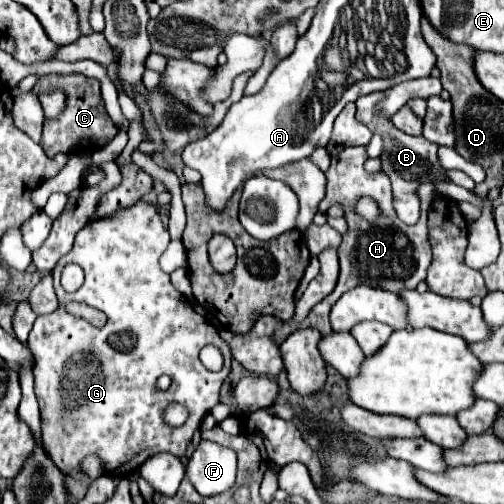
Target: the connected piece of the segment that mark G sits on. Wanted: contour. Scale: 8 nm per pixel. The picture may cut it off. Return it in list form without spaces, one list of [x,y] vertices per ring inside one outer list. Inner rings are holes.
[[[140,200],[132,208],[116,210],[112,216],[94,220],[84,226],[78,232],[70,254],[66,254],[52,270],[54,290],[60,306],[52,314],[36,318],[26,346],[36,356],[34,378],[36,398],[42,414],[42,440],[48,456],[52,456],[52,462],[68,476],[84,478],[84,474],[78,472],[78,466],[86,454],[100,456],[108,464],[108,470],[120,476],[124,476],[126,470],[136,470],[158,452],[172,452],[174,456],[182,456],[188,442],[192,440],[194,430],[200,426],[202,416],[218,404],[222,382],[230,372],[232,354],[228,344],[220,338],[218,330],[204,316],[194,312],[188,300],[172,286],[170,276],[162,272],[158,260],[168,244],[170,236],[160,220],[156,206]],[[66,264],[78,264],[86,274],[82,288],[74,294],[64,292],[60,286],[60,274]],[[70,300],[84,302],[92,308],[102,310],[108,316],[106,326],[98,330],[90,322],[68,314],[62,306]],[[206,344],[214,344],[216,348],[220,348],[224,356],[224,366],[220,372],[206,370],[198,360],[198,352]],[[162,374],[168,374],[172,378],[172,384],[166,392],[160,392],[156,388],[156,380]],[[170,402],[180,402],[190,410],[186,424],[180,428],[168,426],[162,418],[164,408]]]

